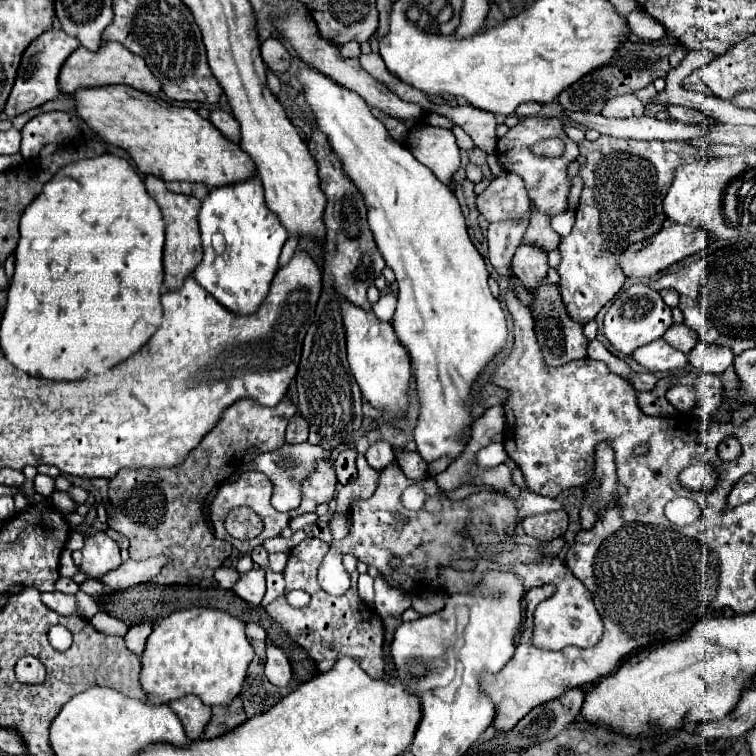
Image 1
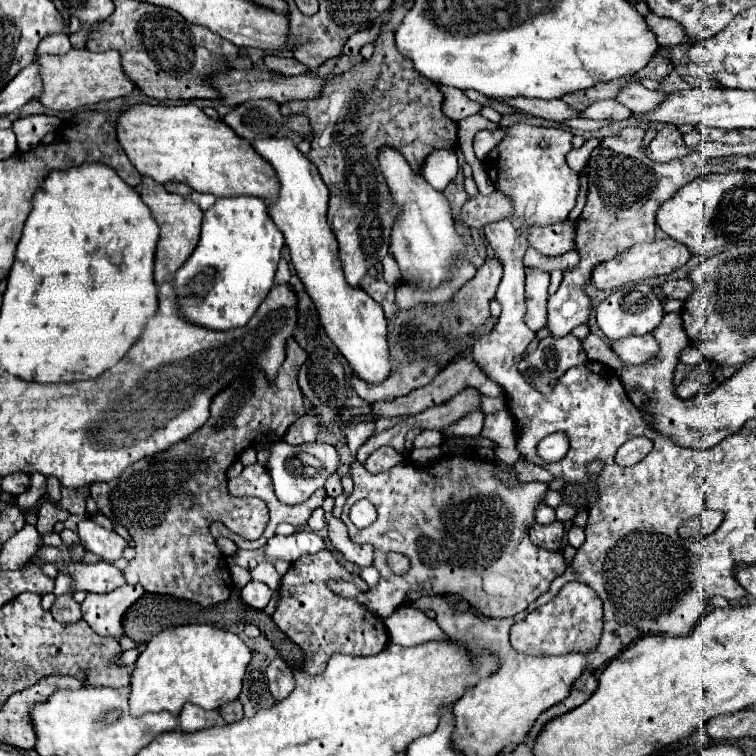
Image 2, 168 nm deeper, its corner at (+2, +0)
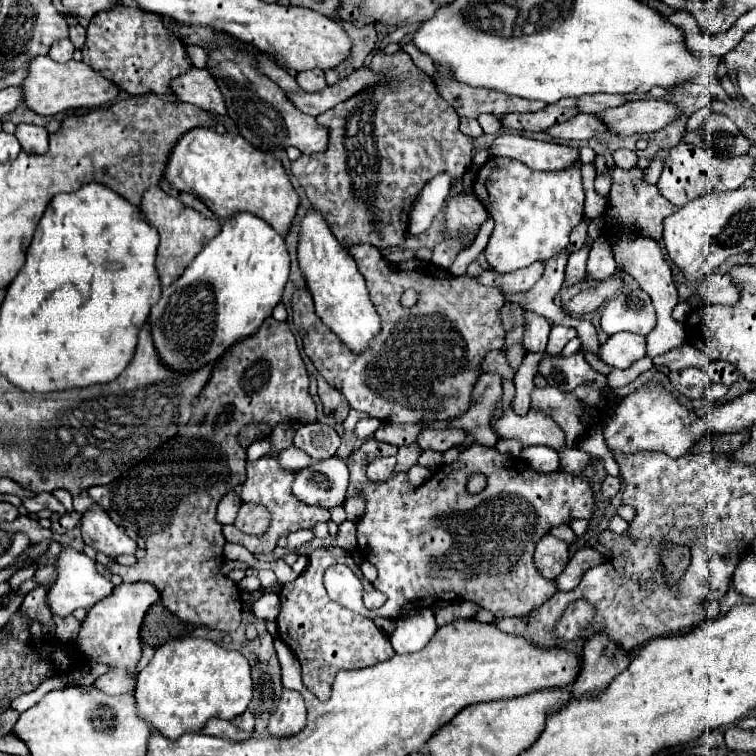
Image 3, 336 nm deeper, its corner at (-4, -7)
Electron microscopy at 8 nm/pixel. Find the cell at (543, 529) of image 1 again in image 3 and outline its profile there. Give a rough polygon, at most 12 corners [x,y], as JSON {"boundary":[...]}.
{"boundary":[[553,535],[535,549],[533,563],[545,579],[555,579],[569,561],[569,549]]}

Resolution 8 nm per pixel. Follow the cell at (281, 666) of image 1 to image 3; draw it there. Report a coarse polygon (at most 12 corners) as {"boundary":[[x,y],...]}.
{"boundary":[[285,689],[269,721],[271,737],[293,737],[307,725],[297,691]]}

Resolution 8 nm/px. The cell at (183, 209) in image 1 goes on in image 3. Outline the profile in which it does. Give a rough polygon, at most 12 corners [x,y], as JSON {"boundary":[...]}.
{"boundary":[[149,187],[145,219],[161,235],[157,271],[165,287],[181,277],[219,219]]}

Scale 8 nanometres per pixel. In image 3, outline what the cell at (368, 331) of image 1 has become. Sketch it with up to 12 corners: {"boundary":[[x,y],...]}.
{"boundary":[[321,213],[301,221],[299,265],[321,321],[359,353],[381,319]]}

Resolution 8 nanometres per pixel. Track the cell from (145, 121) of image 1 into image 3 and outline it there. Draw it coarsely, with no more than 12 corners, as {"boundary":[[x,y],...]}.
{"boundary":[[241,135],[181,137],[165,179],[221,219],[249,211],[283,237],[299,195]]}

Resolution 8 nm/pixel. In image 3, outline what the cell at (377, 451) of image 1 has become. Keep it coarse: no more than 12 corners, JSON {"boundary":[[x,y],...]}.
{"boundary":[[395,457],[375,459],[367,465],[367,477],[387,481],[395,469]]}

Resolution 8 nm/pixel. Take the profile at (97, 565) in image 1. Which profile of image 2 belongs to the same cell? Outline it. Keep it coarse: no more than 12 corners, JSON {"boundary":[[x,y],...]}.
{"boundary":[[91,518],[79,522],[85,550],[111,564],[123,556],[125,538]]}

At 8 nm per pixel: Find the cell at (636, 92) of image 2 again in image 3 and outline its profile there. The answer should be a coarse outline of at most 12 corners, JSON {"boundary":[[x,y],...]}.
{"boundary":[[581,95],[581,113],[599,113],[629,101],[623,95]]}

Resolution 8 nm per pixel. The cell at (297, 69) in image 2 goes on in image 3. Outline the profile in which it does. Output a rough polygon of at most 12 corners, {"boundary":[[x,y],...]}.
{"boundary":[[301,71],[295,79],[303,91],[327,87],[323,71]]}

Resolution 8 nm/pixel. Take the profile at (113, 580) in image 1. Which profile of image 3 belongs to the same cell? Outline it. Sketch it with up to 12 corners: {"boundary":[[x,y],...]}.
{"boundary":[[67,547],[47,593],[53,615],[91,609],[113,591],[95,561]]}

